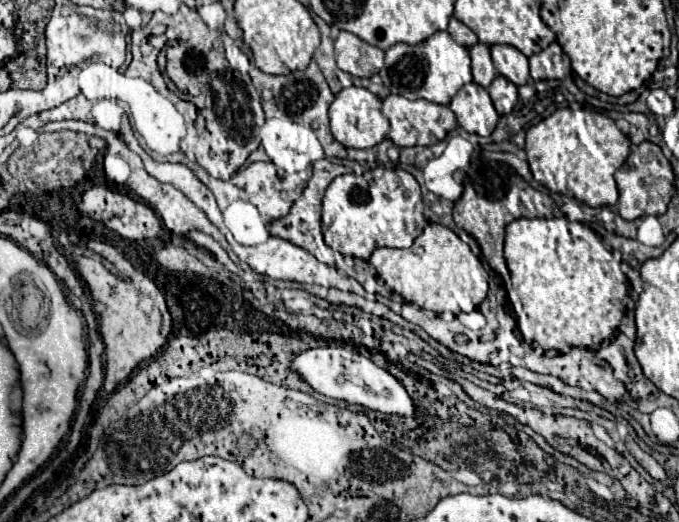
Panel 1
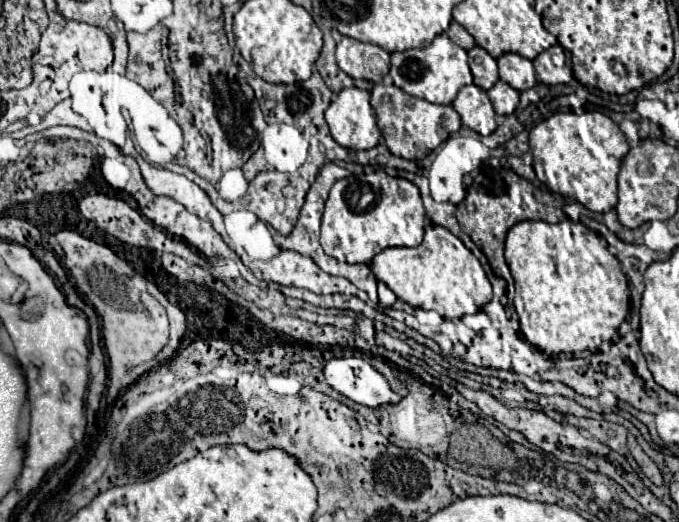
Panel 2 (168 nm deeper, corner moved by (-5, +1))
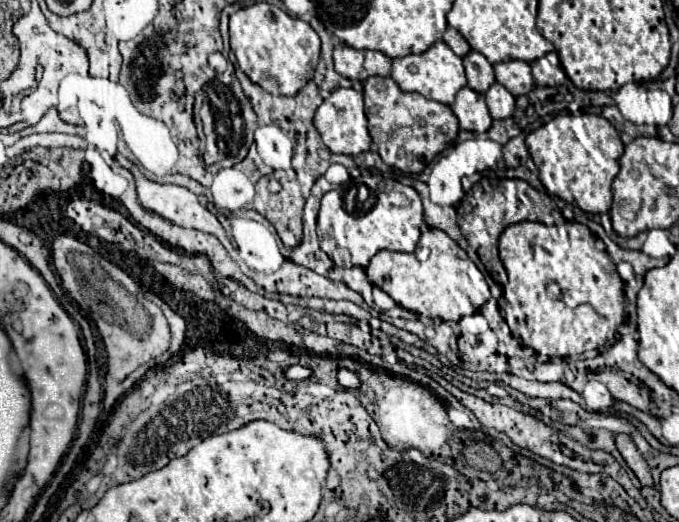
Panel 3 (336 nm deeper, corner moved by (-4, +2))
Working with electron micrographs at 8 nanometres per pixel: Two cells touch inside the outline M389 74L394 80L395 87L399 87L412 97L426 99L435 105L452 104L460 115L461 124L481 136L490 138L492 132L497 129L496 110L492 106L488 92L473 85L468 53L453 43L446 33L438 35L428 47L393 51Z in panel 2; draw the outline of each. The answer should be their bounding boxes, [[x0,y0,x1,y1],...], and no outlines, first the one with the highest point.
[[389,33,473,105],[451,85,497,138]]

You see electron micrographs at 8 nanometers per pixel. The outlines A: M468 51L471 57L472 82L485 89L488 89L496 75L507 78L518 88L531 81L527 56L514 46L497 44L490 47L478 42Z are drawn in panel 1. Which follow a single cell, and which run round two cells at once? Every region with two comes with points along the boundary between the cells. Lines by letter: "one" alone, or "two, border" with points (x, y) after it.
A: two, border (490, 47), (490, 58), (498, 74)

